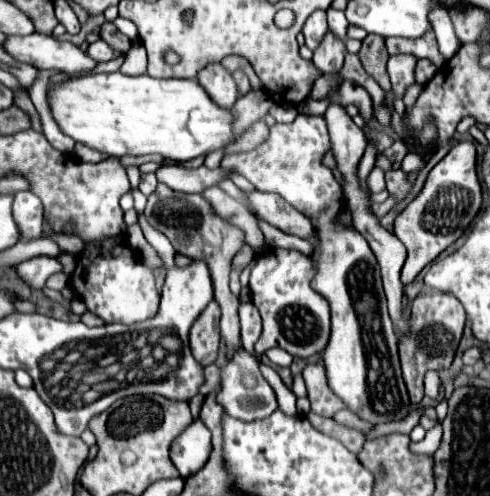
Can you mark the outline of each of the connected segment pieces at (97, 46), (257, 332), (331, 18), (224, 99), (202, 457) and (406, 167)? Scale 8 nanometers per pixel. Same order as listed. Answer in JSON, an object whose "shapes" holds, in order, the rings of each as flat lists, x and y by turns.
{"shapes":[[[96,40,96,42,90,44,90,48,88,48,88,56,94,56,96,62,108,62,108,60,114,60,114,58,122,56,122,52,116,52,116,50,110,48,106,42]],[[240,302,240,336,242,346,255,356,254,345,260,338,262,332,262,321,258,308,252,302]],[[328,8,328,28,330,28,330,32,334,32,340,40,346,40,348,26,350,26,350,24,348,24,348,20,346,20,344,12]],[[220,62,206,64,198,72,198,82,204,86,204,90,210,94,210,98,216,104,220,104,222,108,230,108,240,96,232,74]],[[196,420,172,442,170,458,180,476,190,478,206,464,210,450,212,450,210,432,200,420]],[[408,152,406,158,402,160,402,170,404,170,406,174,410,174,410,172,420,172,422,168,424,168,424,158,422,158,420,154,416,154,416,152]]]}

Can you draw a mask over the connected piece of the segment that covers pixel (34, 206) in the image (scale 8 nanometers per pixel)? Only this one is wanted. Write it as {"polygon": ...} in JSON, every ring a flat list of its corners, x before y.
{"polygon":[[18,192,14,200,14,218,24,232,24,240,38,238,44,220,44,208,40,198,34,192]]}

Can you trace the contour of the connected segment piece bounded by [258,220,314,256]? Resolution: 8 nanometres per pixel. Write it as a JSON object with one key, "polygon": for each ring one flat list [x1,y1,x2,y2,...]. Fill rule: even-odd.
{"polygon":[[258,220,258,224,260,224,260,228,264,232,264,238,266,238,266,242,270,246,274,246,274,248,294,248,294,250,298,250,298,252,302,252,306,256,312,256,314,248,308,244,308,240,302,240,302,238,296,238,296,236,288,236,288,234,280,232,278,228,274,228,274,226,270,226,270,224,262,222,262,220]]}

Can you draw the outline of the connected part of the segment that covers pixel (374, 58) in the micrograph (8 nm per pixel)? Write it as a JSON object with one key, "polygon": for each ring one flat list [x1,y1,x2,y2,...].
{"polygon":[[368,34,362,40,362,48,358,52,358,58,360,58,364,70,380,84,380,88,390,92,390,80,388,80,388,74,386,74,388,52,384,48,384,38]]}

